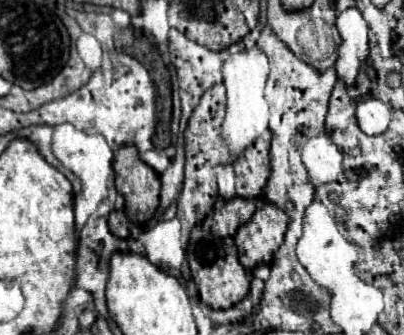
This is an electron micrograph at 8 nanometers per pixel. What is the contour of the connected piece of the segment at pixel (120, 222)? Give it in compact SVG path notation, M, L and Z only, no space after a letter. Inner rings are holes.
M111 211L109 215L109 229L113 235L127 239L129 237L129 219L125 215L125 211Z

